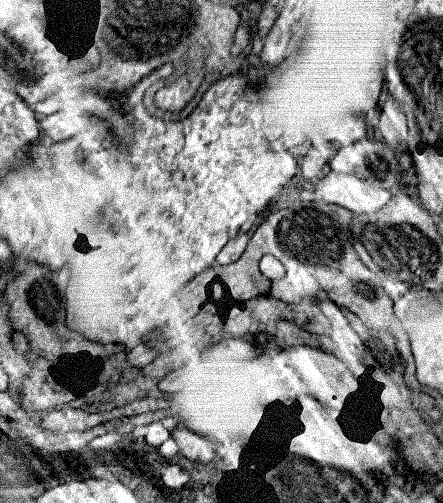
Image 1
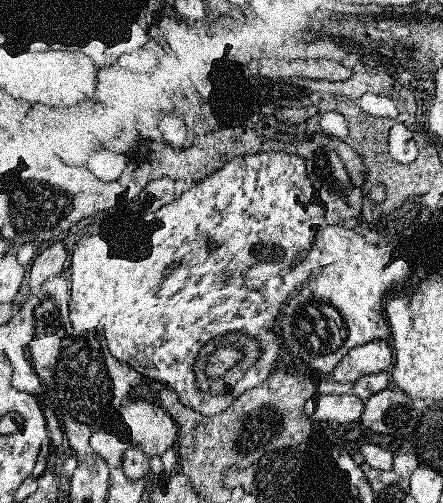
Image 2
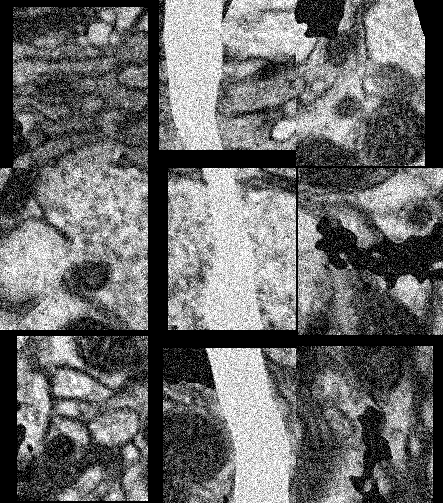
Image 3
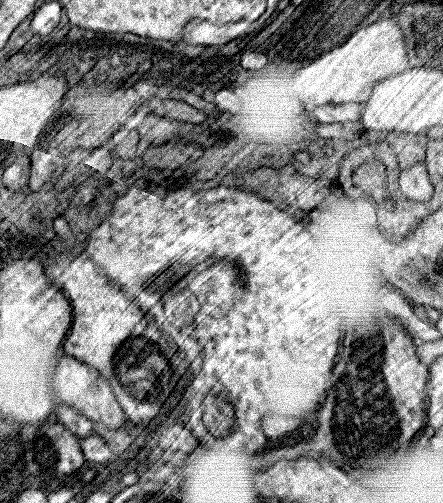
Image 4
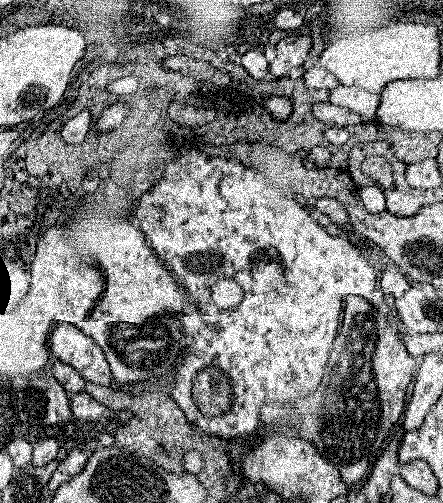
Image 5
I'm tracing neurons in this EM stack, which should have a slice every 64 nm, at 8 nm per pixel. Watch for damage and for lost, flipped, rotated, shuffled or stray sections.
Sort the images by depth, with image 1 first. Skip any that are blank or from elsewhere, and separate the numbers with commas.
1, 3, 2, 5, 4

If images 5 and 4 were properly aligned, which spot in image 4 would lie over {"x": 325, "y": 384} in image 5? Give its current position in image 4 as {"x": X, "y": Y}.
{"x": 335, "y": 395}

